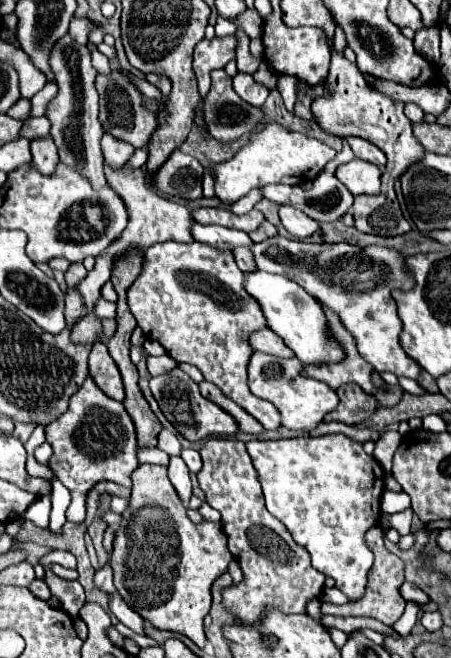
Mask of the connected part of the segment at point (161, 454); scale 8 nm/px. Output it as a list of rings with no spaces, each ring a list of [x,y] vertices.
[[[138,446],[138,462],[150,462],[150,464],[162,464],[166,466],[168,464],[168,454],[160,448],[140,448]]]

